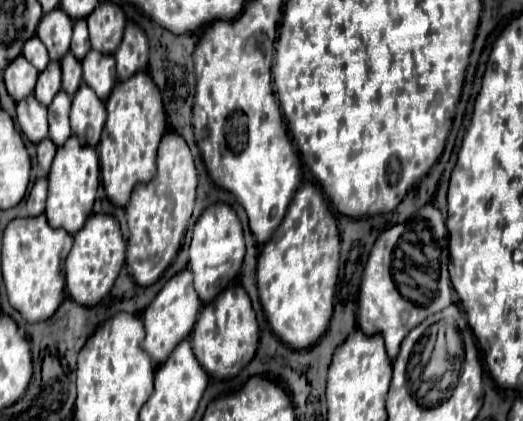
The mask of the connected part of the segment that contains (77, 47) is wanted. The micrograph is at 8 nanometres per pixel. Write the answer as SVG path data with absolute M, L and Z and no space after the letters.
M77 20L73 24L73 40L71 40L71 52L77 60L83 60L85 54L91 50L89 46L89 34L87 34L87 24L85 20Z

